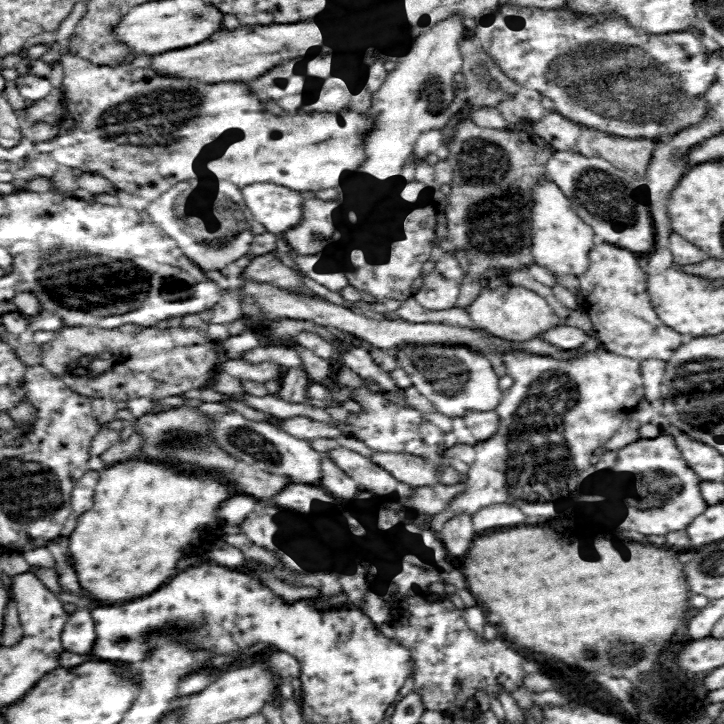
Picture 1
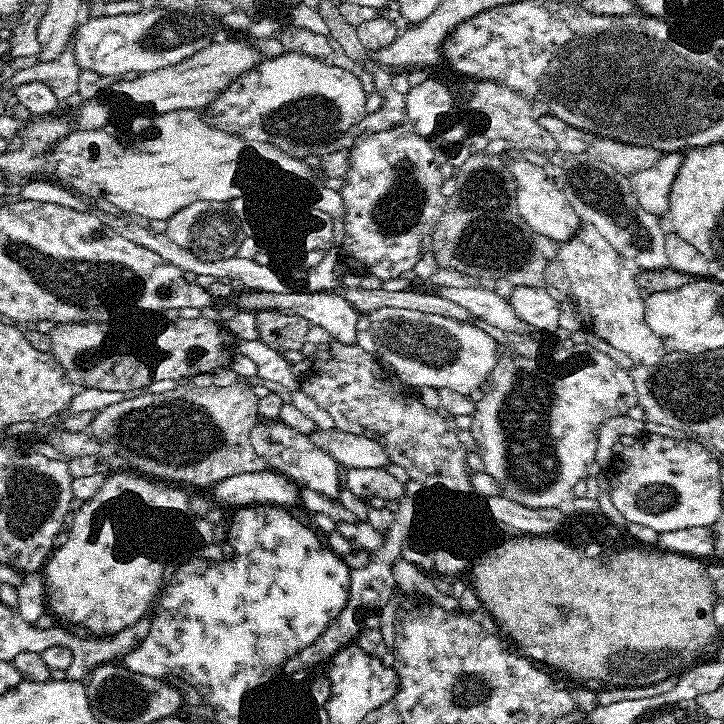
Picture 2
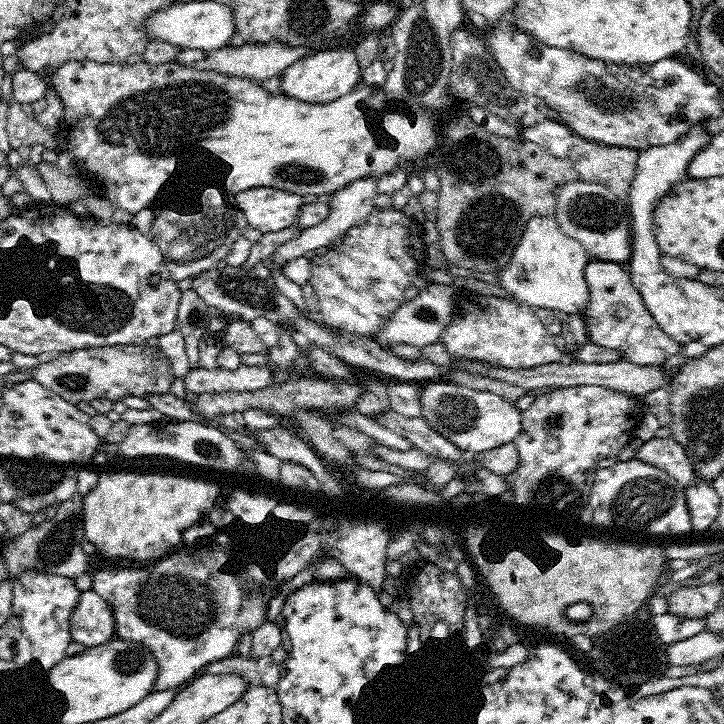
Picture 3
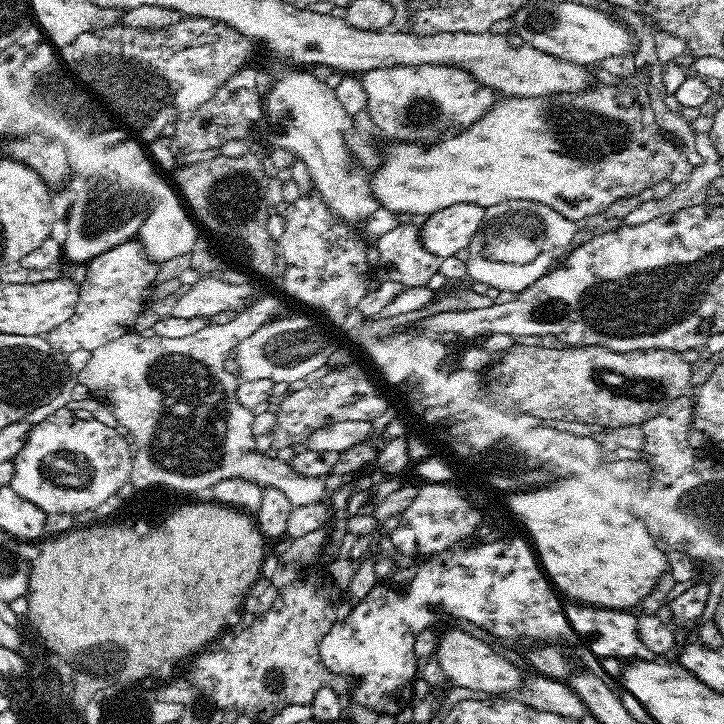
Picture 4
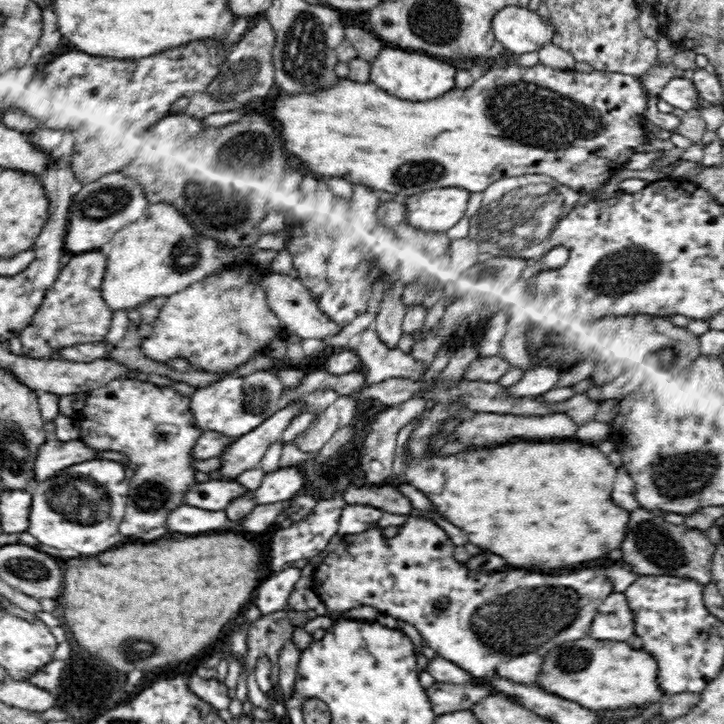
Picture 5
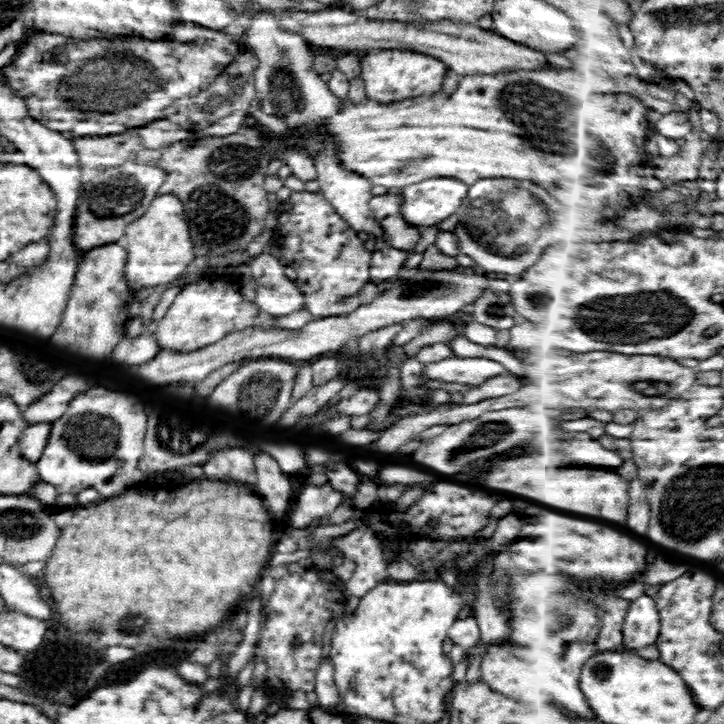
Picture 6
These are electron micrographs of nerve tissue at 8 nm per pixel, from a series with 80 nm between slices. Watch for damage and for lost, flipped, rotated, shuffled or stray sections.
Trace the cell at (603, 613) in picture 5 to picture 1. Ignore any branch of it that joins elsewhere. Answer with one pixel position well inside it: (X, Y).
(77, 637)

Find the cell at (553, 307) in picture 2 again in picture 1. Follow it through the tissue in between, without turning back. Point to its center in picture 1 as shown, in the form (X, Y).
(512, 313)

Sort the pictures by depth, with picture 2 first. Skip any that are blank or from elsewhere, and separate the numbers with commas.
2, 4, 1, 6, 3, 5

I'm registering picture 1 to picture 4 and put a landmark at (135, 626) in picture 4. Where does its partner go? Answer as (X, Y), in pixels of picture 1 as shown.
(595, 622)

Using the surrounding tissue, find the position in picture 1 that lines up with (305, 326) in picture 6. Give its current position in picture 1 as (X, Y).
(405, 323)

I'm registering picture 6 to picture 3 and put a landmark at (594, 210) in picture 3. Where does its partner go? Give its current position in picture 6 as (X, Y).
(115, 193)

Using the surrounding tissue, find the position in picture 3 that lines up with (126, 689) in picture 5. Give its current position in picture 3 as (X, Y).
(582, 649)

